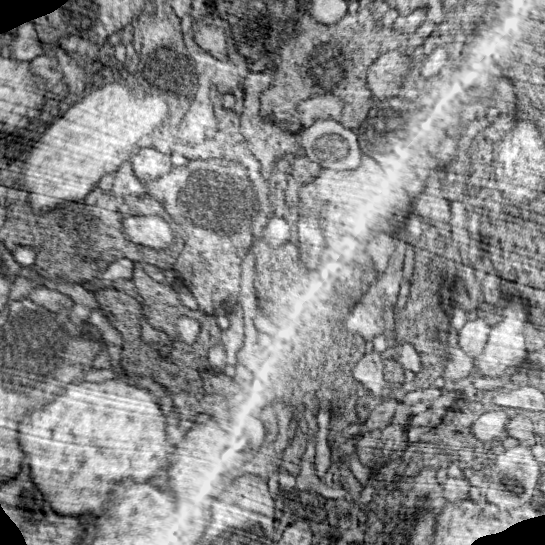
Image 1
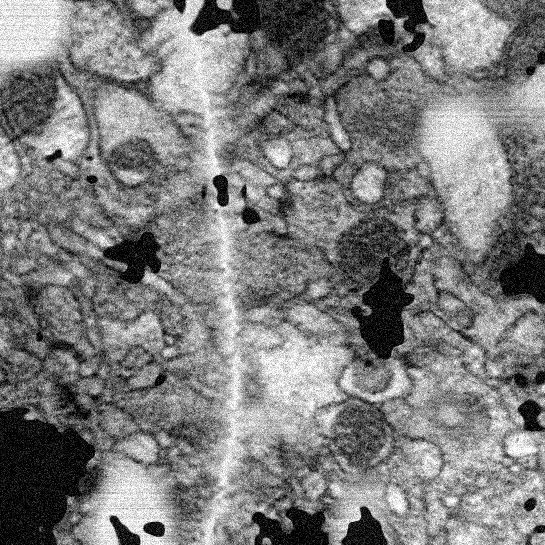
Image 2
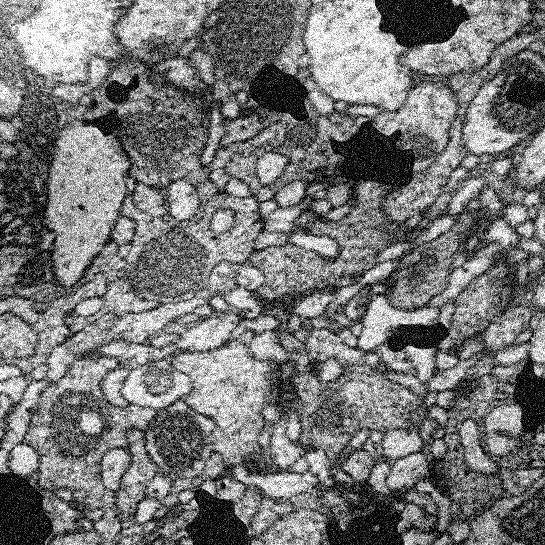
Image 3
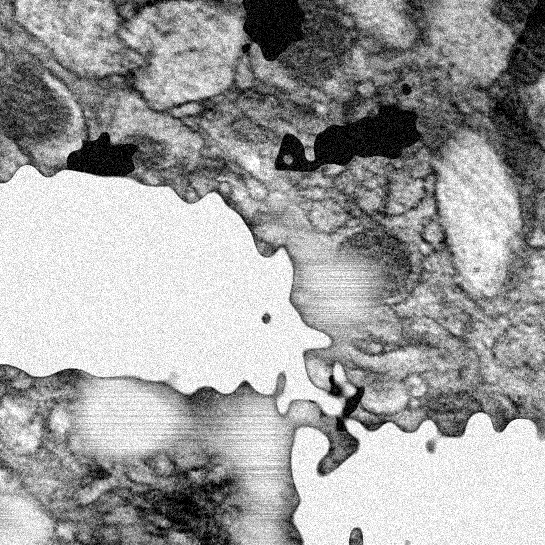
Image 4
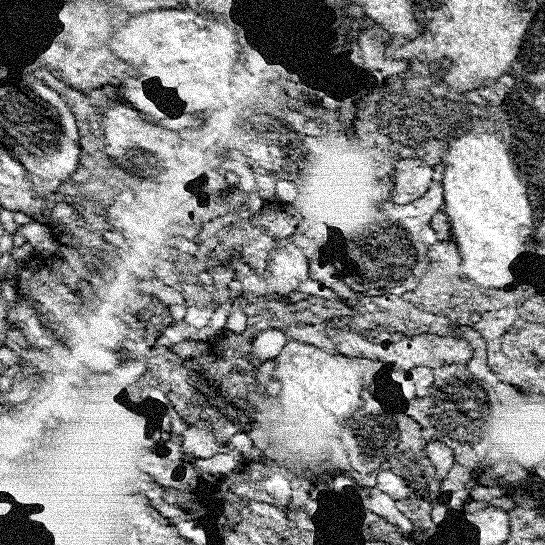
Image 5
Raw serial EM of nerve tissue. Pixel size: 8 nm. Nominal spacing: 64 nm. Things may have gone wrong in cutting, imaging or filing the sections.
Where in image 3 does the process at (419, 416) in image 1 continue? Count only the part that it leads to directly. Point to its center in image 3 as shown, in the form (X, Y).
(471, 348)

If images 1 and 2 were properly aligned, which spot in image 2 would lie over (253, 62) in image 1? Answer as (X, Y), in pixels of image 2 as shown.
(495, 362)

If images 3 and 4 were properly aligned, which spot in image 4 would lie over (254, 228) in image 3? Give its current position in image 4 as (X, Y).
(288, 222)

